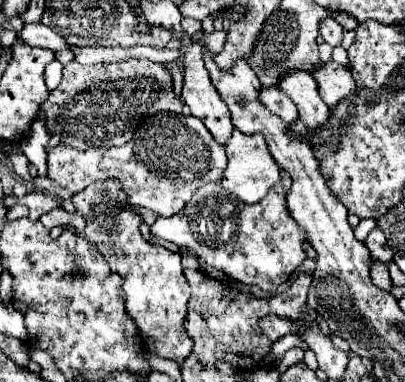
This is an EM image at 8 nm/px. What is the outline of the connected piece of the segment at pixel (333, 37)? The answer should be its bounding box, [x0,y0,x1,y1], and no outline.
[320,18,342,48]

